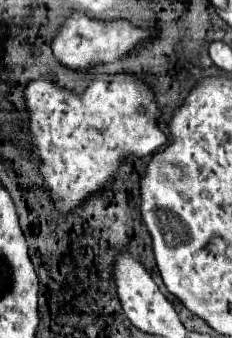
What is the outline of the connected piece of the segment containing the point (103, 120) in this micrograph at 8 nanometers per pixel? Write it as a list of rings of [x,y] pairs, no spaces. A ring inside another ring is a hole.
[[[122,76],[98,78],[90,82],[82,96],[76,96],[64,88],[58,88],[50,78],[38,78],[28,82],[26,100],[28,110],[32,112],[30,132],[34,136],[32,142],[36,146],[36,158],[40,162],[38,170],[44,178],[44,188],[52,192],[54,208],[64,214],[78,206],[84,200],[84,196],[104,186],[106,178],[104,168],[100,170],[92,166],[118,166],[120,158],[126,156],[128,152],[134,152],[136,156],[148,156],[166,144],[166,134],[156,126],[156,118],[160,116],[160,112],[156,110],[154,96],[150,94],[148,86],[142,80]]]

